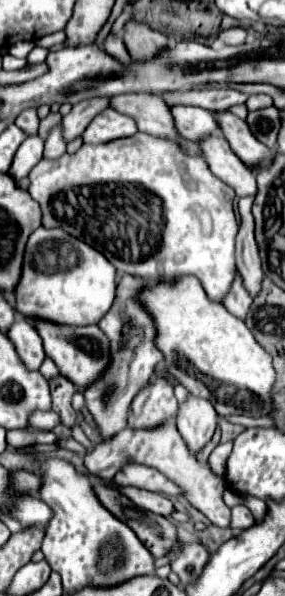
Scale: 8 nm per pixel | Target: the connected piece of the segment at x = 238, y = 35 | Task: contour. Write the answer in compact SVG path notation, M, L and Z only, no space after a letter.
M229 28L229 30L223 30L223 32L219 34L219 38L221 38L227 46L239 46L239 44L245 44L247 30L243 30L243 28Z

